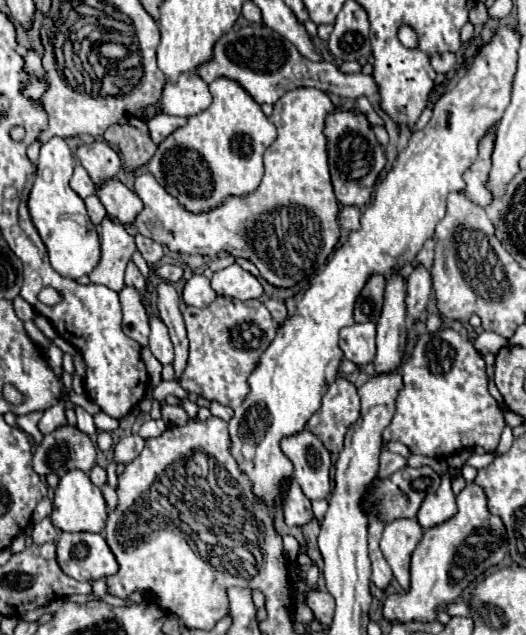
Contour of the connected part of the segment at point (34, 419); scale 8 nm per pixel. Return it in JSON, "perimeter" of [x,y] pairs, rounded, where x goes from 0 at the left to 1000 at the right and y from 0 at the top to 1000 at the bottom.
{"perimeter":[[[57,649],[57,652],[49,652],[49,655],[38,655],[38,658],[34,658],[34,671],[38,671],[53,687],[61,687],[61,693],[65,693],[61,712],[68,709],[72,696],[84,690],[84,687],[80,687],[80,680],[72,677],[72,661],[76,661],[76,658],[80,658],[80,649]]]}

